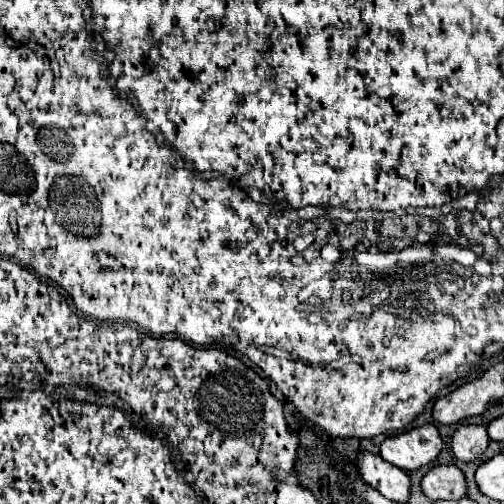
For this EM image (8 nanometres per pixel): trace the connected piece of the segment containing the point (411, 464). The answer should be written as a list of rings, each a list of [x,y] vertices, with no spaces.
[[[433,423],[413,427],[409,431],[387,437],[381,443],[381,457],[403,471],[419,469],[437,459],[443,449],[443,441]]]

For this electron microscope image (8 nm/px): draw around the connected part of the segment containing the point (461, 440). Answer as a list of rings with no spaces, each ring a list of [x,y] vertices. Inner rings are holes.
[[[459,425],[453,433],[451,447],[459,461],[469,463],[483,455],[489,445],[489,435],[483,425]]]

